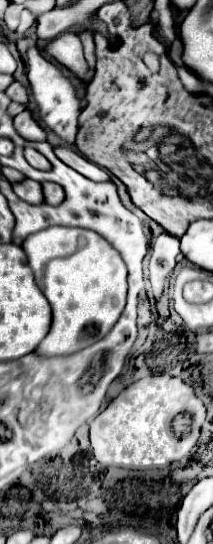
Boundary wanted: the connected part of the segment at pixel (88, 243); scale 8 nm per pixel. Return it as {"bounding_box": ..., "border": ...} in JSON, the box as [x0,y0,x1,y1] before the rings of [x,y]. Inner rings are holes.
{"bounding_box":[23,226,127,356],"border":[[[51,226],[43,232],[31,234],[23,242],[23,250],[35,274],[35,282],[45,294],[45,298],[49,300],[51,310],[53,310],[51,330],[35,352],[39,352],[41,356],[63,356],[63,354],[73,354],[101,340],[119,320],[125,298],[127,298],[127,268],[119,252],[103,236],[95,234],[93,230],[63,228],[63,226]]]}

